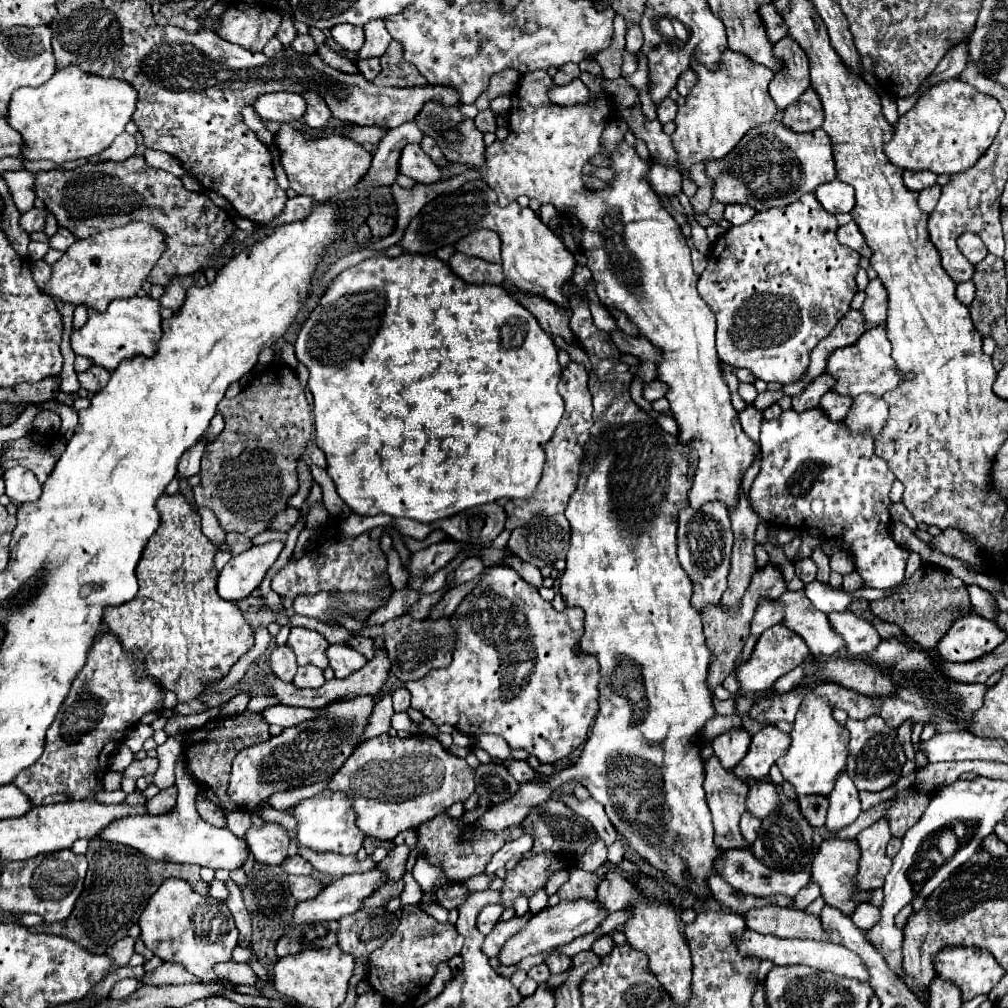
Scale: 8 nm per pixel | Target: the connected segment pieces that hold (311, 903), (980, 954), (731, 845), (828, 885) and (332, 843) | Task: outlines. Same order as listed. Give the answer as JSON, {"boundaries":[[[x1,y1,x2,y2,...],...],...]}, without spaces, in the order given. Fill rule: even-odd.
{"boundaries":[[[373,867,365,873,353,873,353,875,343,875,341,879,335,879,333,883,329,883,315,899,309,899,309,901,301,901,295,909,295,915,293,915,293,923,287,927,289,929,295,929,297,925,301,923,315,923,315,921,329,921,329,919,341,919,343,915,351,915,351,913,357,913,363,905,363,901,375,893,379,887,383,887,385,883,389,881,387,873,379,867]],[[951,947,937,953,935,971,961,989,963,1001,989,993,1005,975,1005,969,991,953,975,947]],[[711,757,705,761,705,793,709,801,709,809,715,823,715,845,721,849,749,849,749,845,743,841,743,835,739,831,739,819,743,815,745,807,745,795,747,785,743,779,735,777,733,771,723,769,721,761,717,757]],[[825,839,813,859,813,865,811,865,811,877,813,881,821,887,821,895,825,899,827,905,839,909,841,913,847,913,849,917,855,913,855,909,861,905,861,903,867,903,869,897,871,897,871,891,867,893,861,893,859,895,859,901,855,901,855,905,851,905,851,889,855,889,855,873,859,869,859,845,853,841,853,839]],[[323,789,315,797,303,799,299,805,295,805,293,817,297,819,297,839,303,847,339,855,355,855,363,847,365,833,357,827,357,813,351,809,351,799,343,791]]]}

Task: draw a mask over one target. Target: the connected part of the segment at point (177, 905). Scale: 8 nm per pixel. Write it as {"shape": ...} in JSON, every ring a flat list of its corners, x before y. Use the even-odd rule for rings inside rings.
{"shape":[[183,879,163,881,163,885,157,889,157,893,149,899,147,907,143,909,139,917,139,927,141,927,141,941,145,943,145,947,149,947,163,961,183,965,189,973,199,977,201,983,223,985,229,991,247,993,255,997,263,995,257,987,233,985,229,981,223,981,221,977,215,977,213,967,217,963,231,961,231,953,237,947,239,931,235,927,227,903,195,893,187,881]]}

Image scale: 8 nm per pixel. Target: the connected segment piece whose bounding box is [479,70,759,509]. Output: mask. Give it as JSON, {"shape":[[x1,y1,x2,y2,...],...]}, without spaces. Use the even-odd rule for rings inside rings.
{"shape":[[536,70,535,73,525,73,523,81,517,89,517,93,511,97,511,117,509,117,509,137,505,141,495,141,487,147,485,153,485,167,479,169,479,179,497,193,497,203,501,207,515,201,519,195,527,195,529,199,537,199,539,203,551,203,557,211,565,211,575,215,583,227,583,241,581,249,587,255,589,263,587,267,593,273,593,279,597,281,597,295,601,303,607,309,619,309,629,315,629,319,639,327,641,335,647,337,655,347,661,349,661,361,657,363,657,377,667,383,667,401,671,405,671,413,679,425,679,441,681,445,691,447,695,453,695,461,691,455,689,459,689,503,699,509,705,503,721,501,727,505,727,509,733,509,739,501,739,487,745,471,753,465,753,461,759,457,759,445,751,441,739,423,739,413,731,405,731,391,727,383,723,381,723,369,721,359,715,351,715,313,707,307,707,303,697,293,697,275,691,267,691,251,687,247,687,241,681,233,681,227,677,221,663,209,659,203,659,197,649,187,645,175,651,167,651,163,643,161,635,149,627,143,621,143,619,149,609,155,615,171,615,177,611,181,609,189,595,189,591,191,583,183,583,165,597,153,603,153,601,147,601,133,611,119,613,103,611,97,603,91,601,77,595,77,591,73,581,73,581,81,601,97,575,105,575,107,559,107,549,103,547,93,553,85,551,77,545,70],[631,279,637,279,637,285,631,285]]}

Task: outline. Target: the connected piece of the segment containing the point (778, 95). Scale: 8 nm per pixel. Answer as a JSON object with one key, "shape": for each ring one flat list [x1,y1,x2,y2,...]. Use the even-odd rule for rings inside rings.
{"shape":[[785,37,775,43,775,53,783,59,785,69,769,83,769,95,773,97,779,111,789,107,809,87,809,57,791,39]]}

